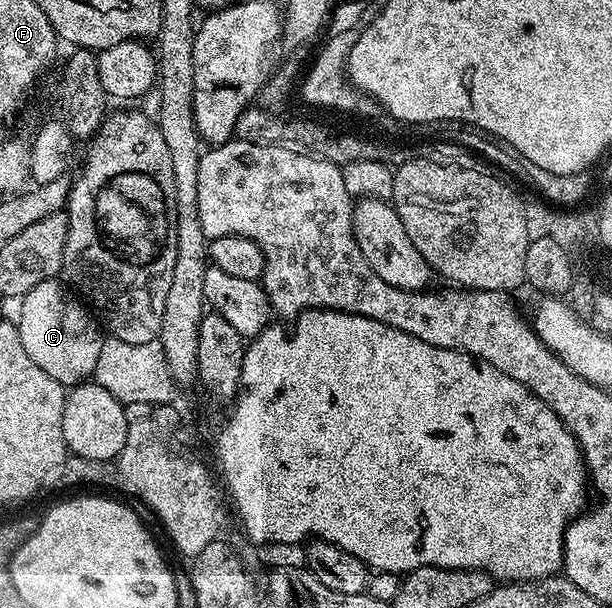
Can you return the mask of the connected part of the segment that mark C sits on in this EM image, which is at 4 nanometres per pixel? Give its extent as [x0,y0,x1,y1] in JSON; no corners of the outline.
[17,278,105,387]

